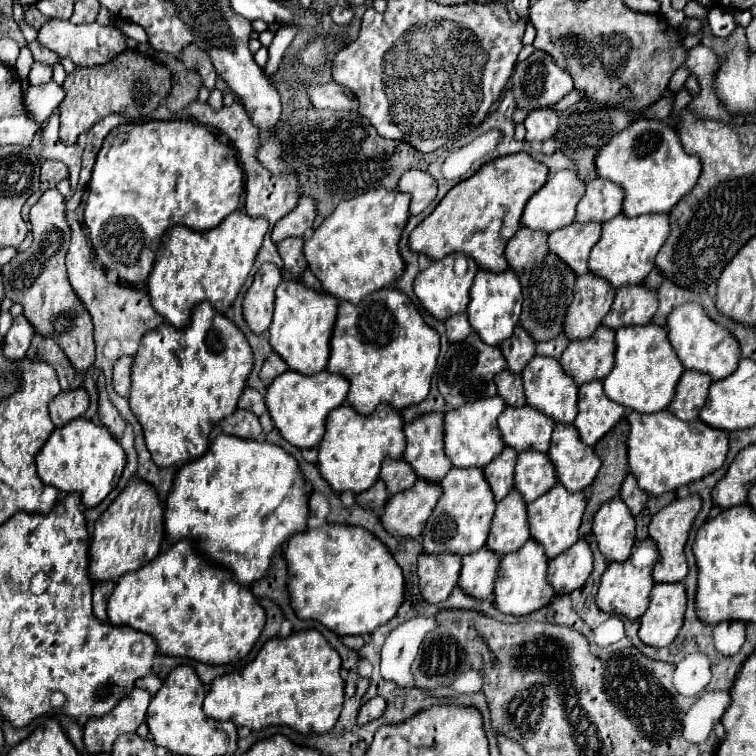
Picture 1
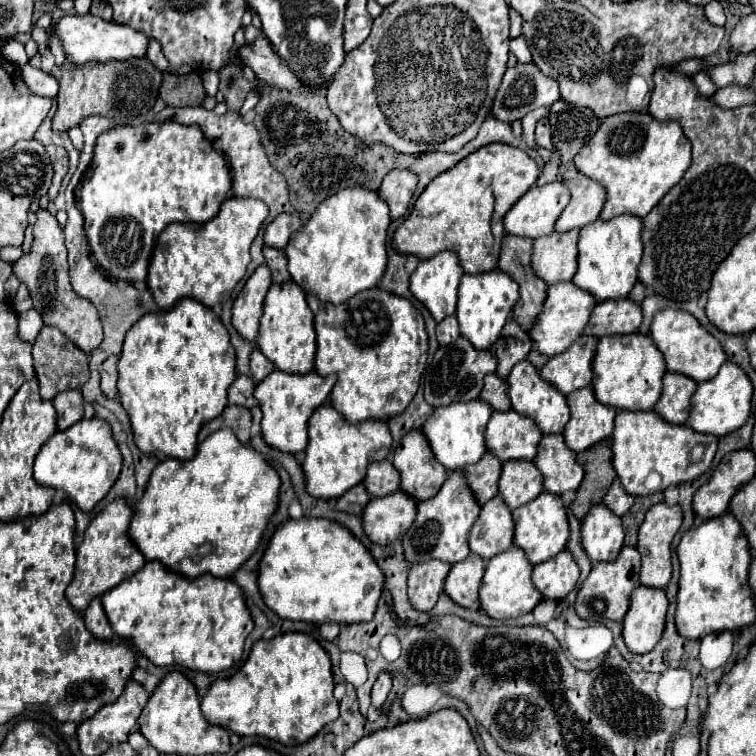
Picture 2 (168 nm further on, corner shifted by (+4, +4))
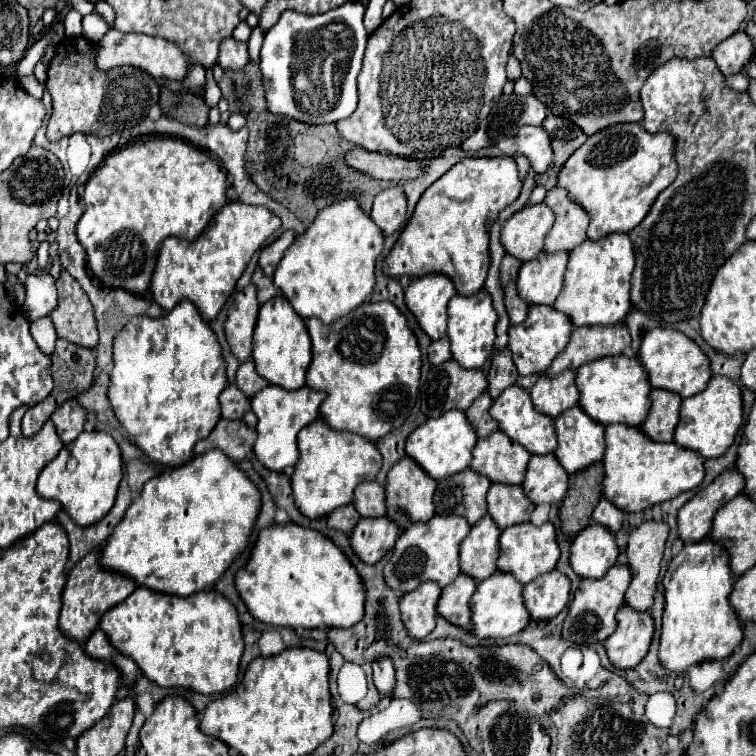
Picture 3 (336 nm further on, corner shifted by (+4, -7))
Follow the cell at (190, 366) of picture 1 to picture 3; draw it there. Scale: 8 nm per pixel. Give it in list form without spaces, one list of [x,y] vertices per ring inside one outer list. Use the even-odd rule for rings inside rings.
[[[189,300],[177,304],[177,308],[173,308],[167,316],[135,316],[129,320],[129,324],[113,340],[113,370],[109,378],[109,404],[123,430],[151,462],[171,468],[183,466],[191,460],[195,442],[207,438],[221,418],[219,394],[227,386],[221,346],[213,330],[201,320],[197,308],[189,304]]]

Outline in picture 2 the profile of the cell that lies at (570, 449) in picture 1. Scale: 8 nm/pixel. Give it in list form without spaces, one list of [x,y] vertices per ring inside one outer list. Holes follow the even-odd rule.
[[[549,433],[541,439],[535,465],[543,473],[543,485],[549,493],[561,495],[565,491],[575,491],[583,481],[583,469],[561,433]]]

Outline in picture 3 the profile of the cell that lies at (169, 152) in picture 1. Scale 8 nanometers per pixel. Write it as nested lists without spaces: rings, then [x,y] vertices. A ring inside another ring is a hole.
[[[155,136],[111,152],[91,174],[83,202],[85,212],[77,222],[75,234],[87,250],[91,272],[109,288],[143,294],[149,288],[149,280],[155,270],[159,244],[169,236],[195,240],[211,222],[213,212],[227,202],[227,174],[217,160],[193,144],[171,136]]]

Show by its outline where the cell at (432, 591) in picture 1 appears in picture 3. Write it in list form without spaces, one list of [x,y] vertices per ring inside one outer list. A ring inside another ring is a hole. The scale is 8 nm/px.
[[[423,582],[401,598],[401,620],[413,640],[423,640],[435,628],[435,604],[439,600],[439,592],[441,588],[435,582]]]

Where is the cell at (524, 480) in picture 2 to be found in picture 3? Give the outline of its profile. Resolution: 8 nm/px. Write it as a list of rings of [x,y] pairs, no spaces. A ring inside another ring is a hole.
[[[491,484],[487,492],[487,514],[501,530],[513,524],[529,522],[533,508],[533,502],[525,496],[521,486]]]

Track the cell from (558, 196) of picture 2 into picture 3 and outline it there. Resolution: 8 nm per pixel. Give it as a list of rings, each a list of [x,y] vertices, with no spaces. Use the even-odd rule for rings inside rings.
[[[545,202],[515,212],[501,228],[501,244],[505,252],[519,262],[533,260],[543,250],[543,240],[553,222],[553,210],[549,210]]]

